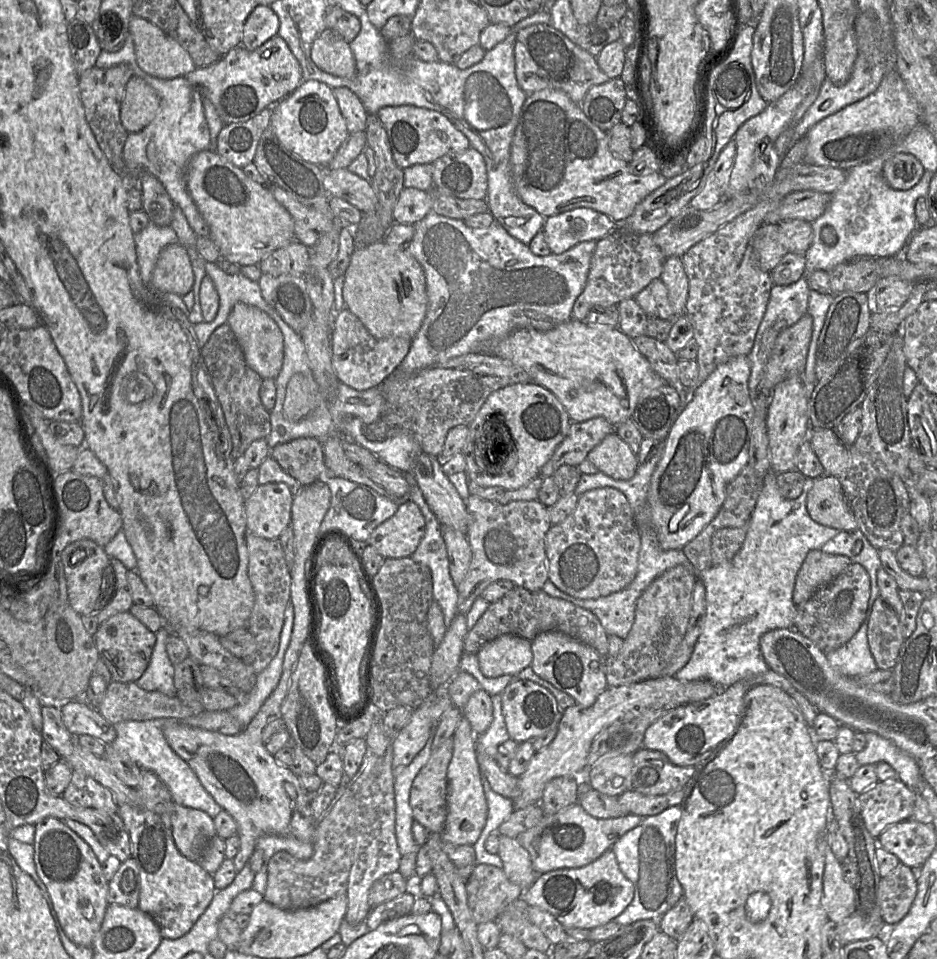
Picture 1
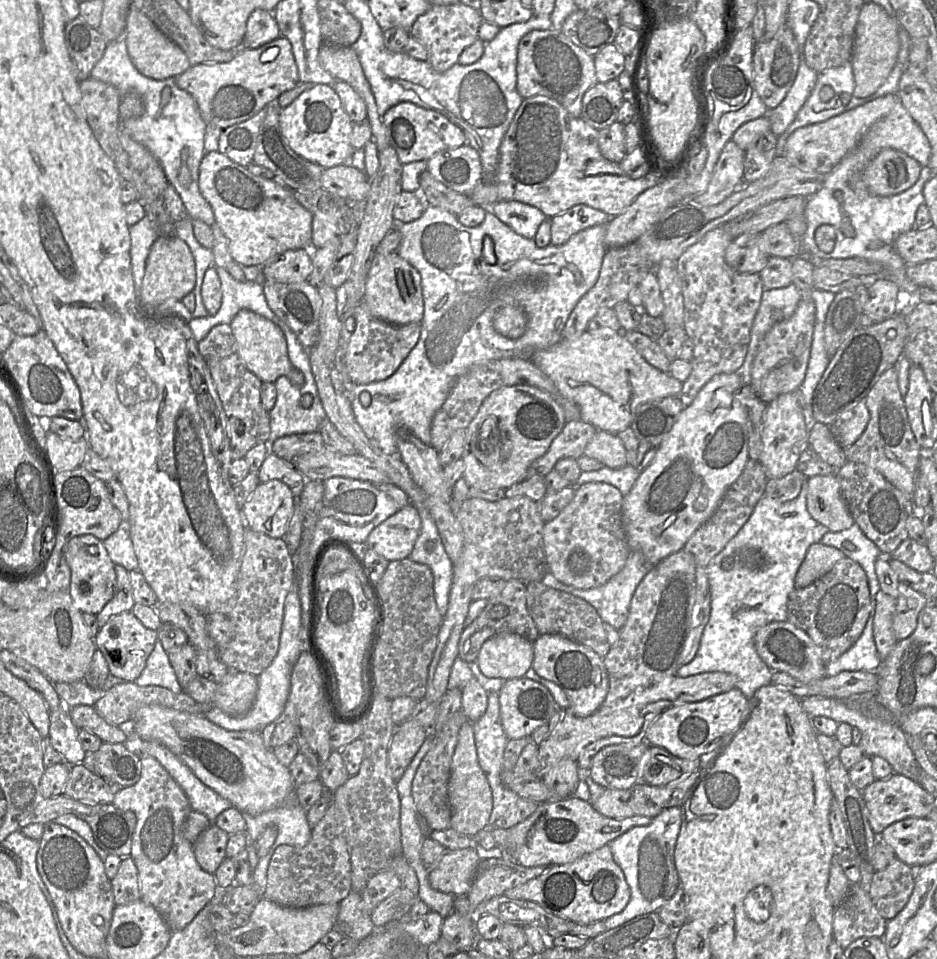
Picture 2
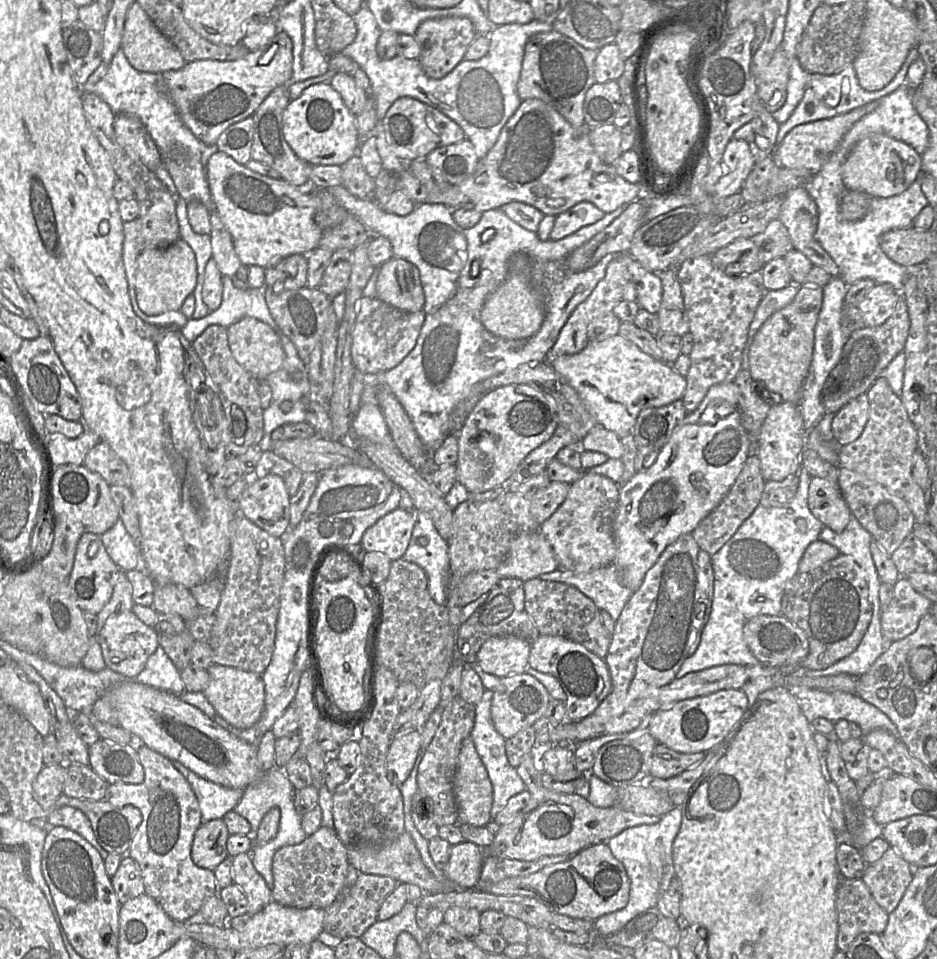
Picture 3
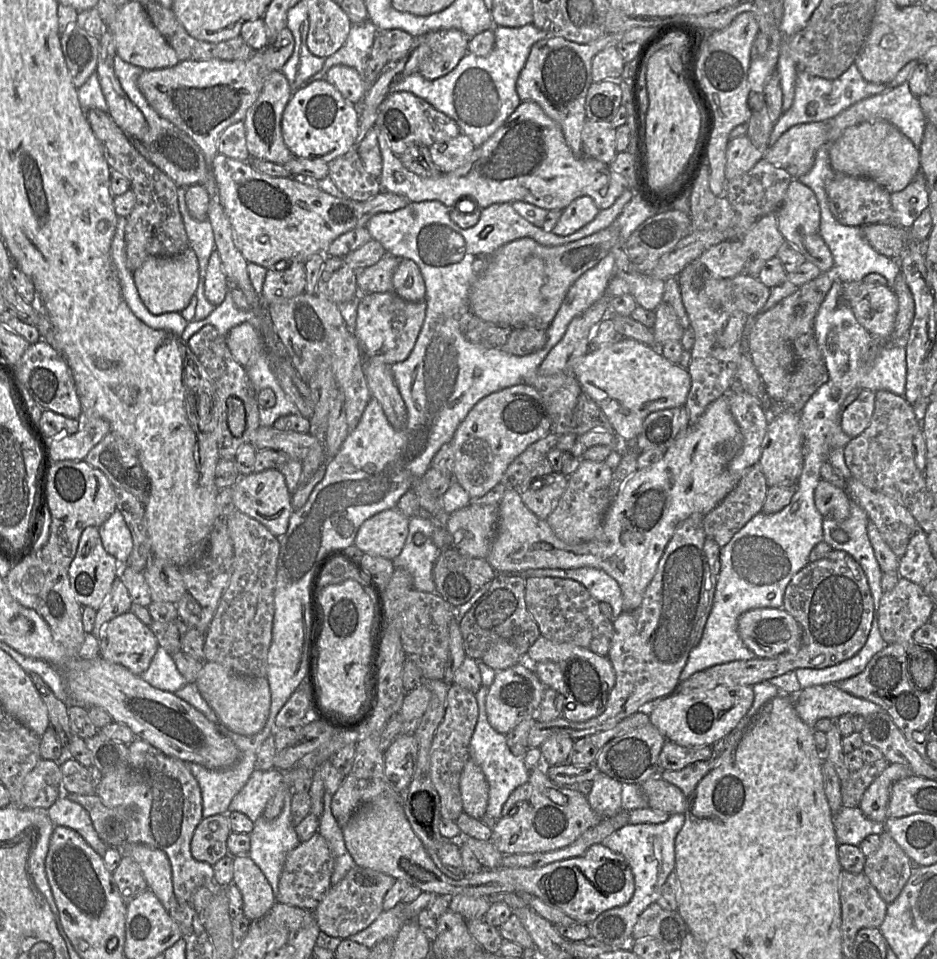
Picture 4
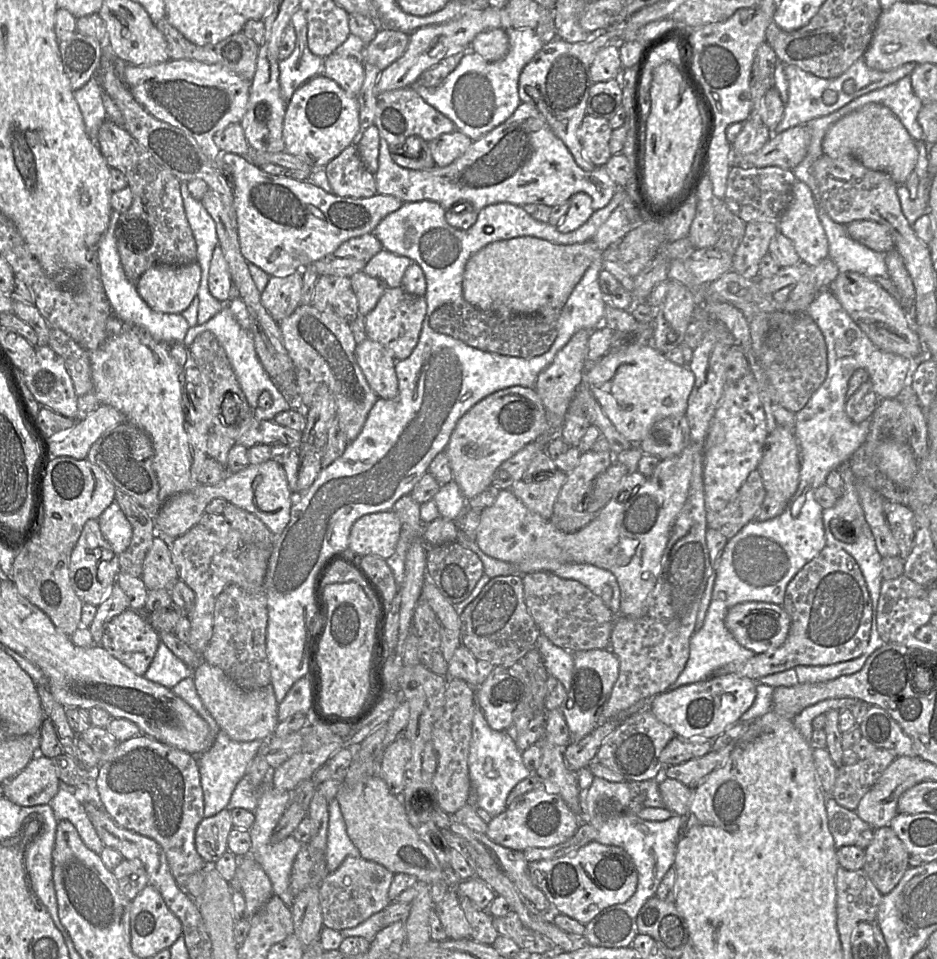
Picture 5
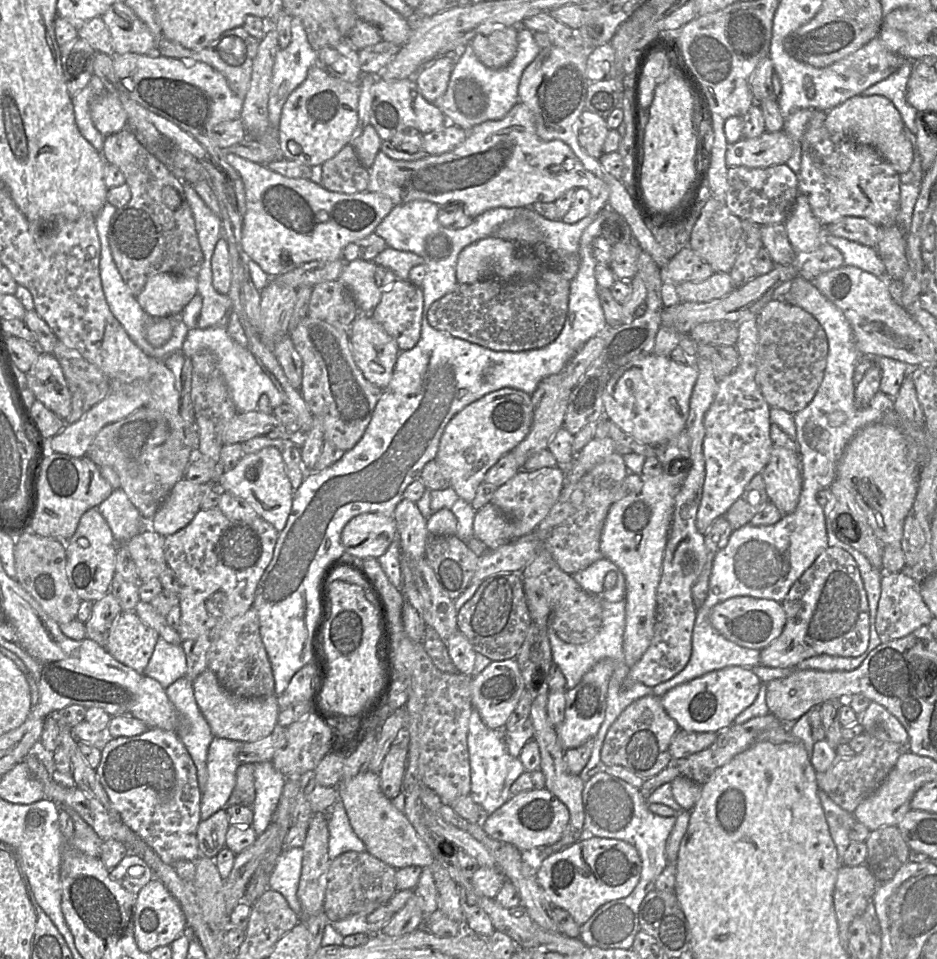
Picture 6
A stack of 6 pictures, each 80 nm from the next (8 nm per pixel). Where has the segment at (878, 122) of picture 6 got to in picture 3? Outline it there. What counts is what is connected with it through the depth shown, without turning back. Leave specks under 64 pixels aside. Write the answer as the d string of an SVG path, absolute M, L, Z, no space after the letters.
M875 133L859 141L842 166L847 189L865 192L875 198L891 197L904 192L921 171L921 155L910 145L883 133Z

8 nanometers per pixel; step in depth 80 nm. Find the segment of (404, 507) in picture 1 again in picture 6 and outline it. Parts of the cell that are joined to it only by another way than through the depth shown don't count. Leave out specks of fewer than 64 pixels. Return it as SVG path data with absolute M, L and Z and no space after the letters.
M366 512L355 516L346 524L341 541L347 553L365 560L378 559L384 555L397 537L394 516Z

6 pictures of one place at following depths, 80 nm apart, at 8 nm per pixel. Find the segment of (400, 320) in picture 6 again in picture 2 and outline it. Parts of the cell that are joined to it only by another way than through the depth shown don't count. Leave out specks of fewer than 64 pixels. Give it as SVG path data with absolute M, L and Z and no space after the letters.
M363 302L357 305L353 317L355 328L345 356L345 365L350 381L359 385L389 378L416 346L420 337L421 322L406 325L385 322L372 316Z

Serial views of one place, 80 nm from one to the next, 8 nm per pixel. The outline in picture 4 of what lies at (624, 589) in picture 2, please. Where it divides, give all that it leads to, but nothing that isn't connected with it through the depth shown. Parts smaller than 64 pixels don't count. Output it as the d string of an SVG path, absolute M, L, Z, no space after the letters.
M593 567L551 569L539 568L514 572L511 575L529 577L557 577L571 579L581 583L598 602L606 602L611 605L613 618L623 612L622 591L618 582L602 569Z

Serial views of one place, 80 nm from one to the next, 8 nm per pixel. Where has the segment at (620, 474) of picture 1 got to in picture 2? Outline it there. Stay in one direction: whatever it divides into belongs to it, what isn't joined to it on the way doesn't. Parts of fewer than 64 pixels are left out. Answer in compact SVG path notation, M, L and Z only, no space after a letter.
M597 430L587 443L583 455L612 469L620 469L627 465L626 449L617 433Z

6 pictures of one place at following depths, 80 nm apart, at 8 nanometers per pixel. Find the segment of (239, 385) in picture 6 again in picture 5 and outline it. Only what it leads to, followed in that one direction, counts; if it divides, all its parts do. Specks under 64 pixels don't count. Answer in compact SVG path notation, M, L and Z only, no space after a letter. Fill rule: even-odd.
M228 304L206 323L190 327L184 338L184 345L189 348L195 338L204 331L212 332L225 350L246 400L250 407L254 409L256 419L272 421L278 413L292 409L290 402L261 364L254 347L251 332L239 325ZM263 391L268 391L272 397L272 405L268 409L261 409L258 406L258 398Z

